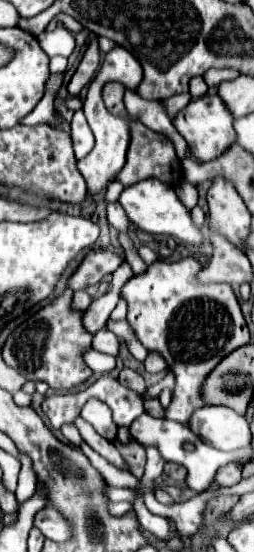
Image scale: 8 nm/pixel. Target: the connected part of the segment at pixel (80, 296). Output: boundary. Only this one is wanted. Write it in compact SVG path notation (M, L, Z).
M76 291L74 297L72 297L72 309L74 311L86 311L90 303L92 303L92 299L86 291Z

